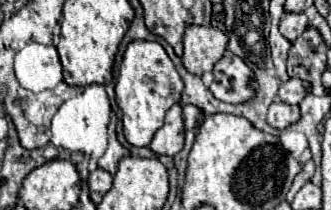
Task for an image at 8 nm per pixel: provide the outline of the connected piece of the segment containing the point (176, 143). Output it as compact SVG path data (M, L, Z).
M175 104L165 116L165 124L155 132L149 148L157 156L175 156L183 148L183 136L185 136L183 114L181 106Z

